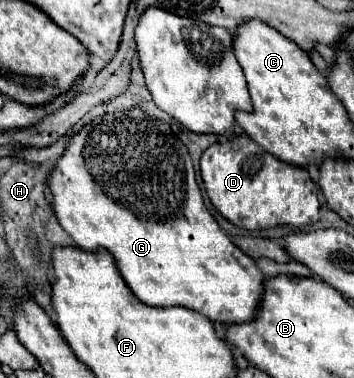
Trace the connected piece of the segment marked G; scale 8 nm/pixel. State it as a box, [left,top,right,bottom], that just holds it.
[49,109,265,325]

